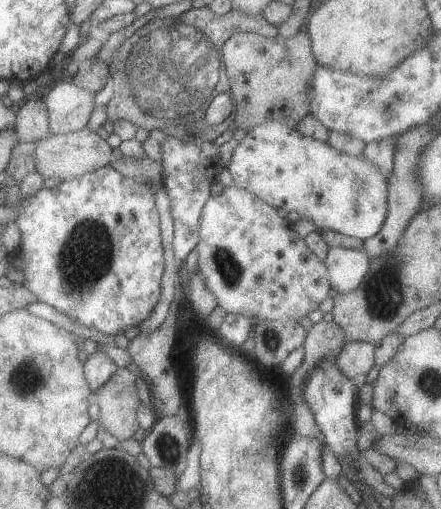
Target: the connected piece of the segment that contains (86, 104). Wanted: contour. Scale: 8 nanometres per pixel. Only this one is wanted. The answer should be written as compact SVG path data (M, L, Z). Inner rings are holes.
M63 76L43 90L43 95L51 111L53 134L69 134L90 126L97 108L92 90L81 87L72 77Z

